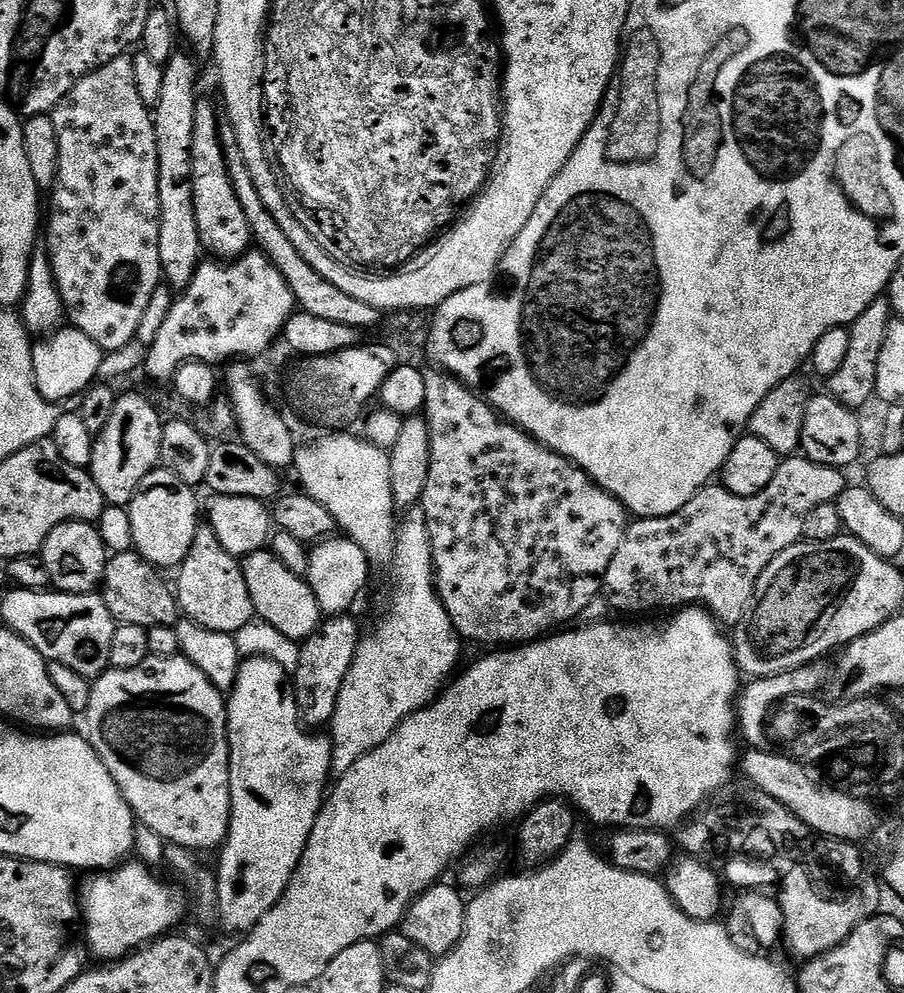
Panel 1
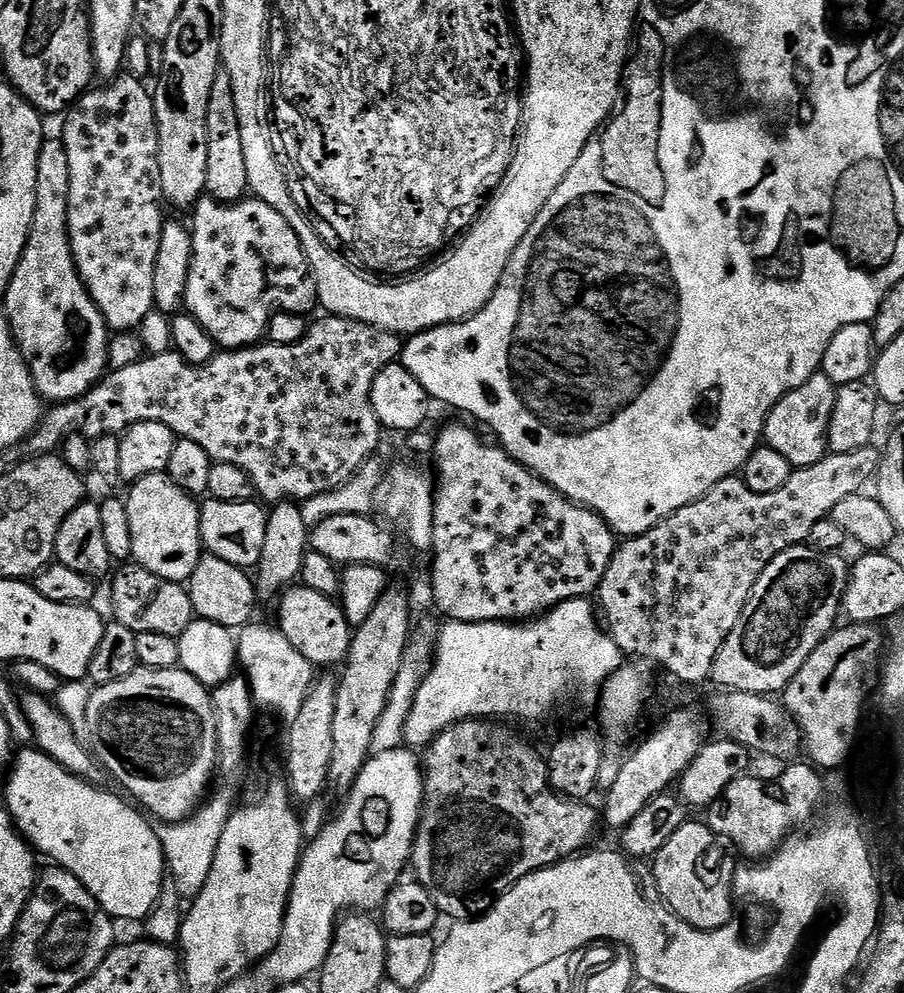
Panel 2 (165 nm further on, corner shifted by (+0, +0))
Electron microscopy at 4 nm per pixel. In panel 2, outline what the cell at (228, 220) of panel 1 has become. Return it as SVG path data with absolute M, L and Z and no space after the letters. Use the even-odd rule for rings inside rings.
M219 72L210 86L210 107L206 110L206 186L207 195L215 198L219 204L236 204L249 195L246 182L246 161L242 146L242 126L238 126L238 106L234 106L234 86L230 86L230 74Z

